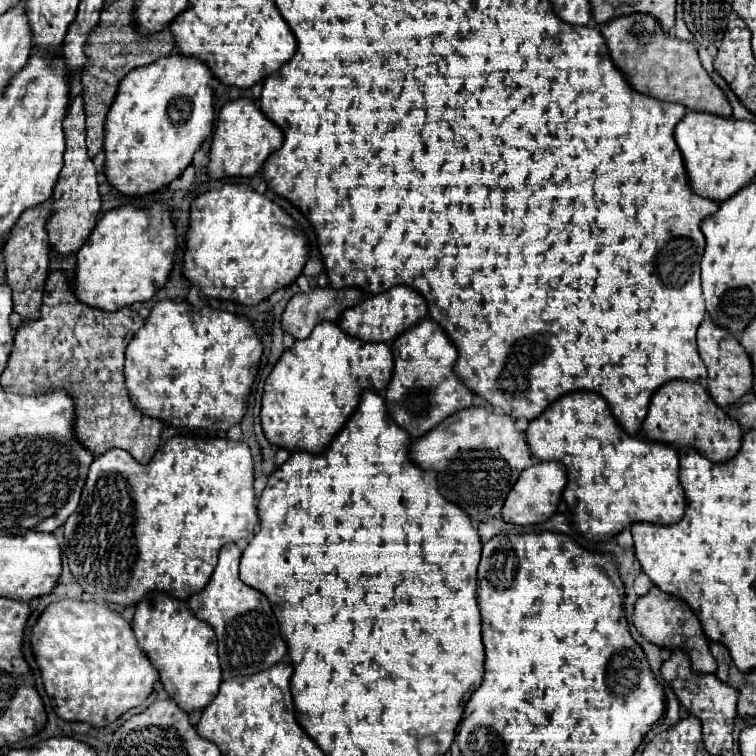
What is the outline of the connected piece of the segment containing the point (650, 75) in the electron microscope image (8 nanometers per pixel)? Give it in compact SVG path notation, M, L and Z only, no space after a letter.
M634 12L600 24L598 30L606 38L614 64L626 74L626 78L638 92L668 102L680 102L688 110L712 112L726 118L732 116L730 102L704 70L696 46L692 42L666 34L654 16Z

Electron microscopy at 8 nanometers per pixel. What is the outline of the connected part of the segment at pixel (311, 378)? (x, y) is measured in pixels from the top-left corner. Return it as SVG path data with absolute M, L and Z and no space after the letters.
M322 322L312 334L304 340L296 340L292 348L288 348L282 358L276 362L270 372L264 396L262 396L262 428L270 444L288 448L290 452L306 450L306 452L322 452L332 442L332 438L340 432L340 428L348 422L352 412L360 402L360 394L364 390L384 392L390 374L394 368L394 354L390 354L390 344L386 342L364 342L350 334L346 334L338 322Z

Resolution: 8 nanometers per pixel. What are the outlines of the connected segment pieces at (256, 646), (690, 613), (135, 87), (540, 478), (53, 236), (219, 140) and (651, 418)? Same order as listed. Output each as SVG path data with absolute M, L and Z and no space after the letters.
M226 544L220 550L218 564L208 580L208 584L192 594L188 598L190 610L208 622L218 638L218 656L220 656L220 666L224 678L234 678L234 676L248 676L262 672L270 668L272 664L280 662L288 646L280 634L278 620L272 612L272 606L268 598L244 582L240 582L238 576L238 564L240 564L240 554L242 550L236 544Z
M652 586L648 594L640 596L636 600L636 608L634 608L634 626L638 628L638 632L648 638L652 644L658 644L662 648L684 648L692 660L692 668L700 674L708 674L716 670L716 662L708 650L708 638L702 632L700 620L696 618L694 610L684 604L680 604L680 600L672 594L662 592L658 586Z
M182 54L158 58L158 62L126 74L104 126L104 174L116 190L126 196L142 196L160 190L186 170L194 152L212 132L210 78L212 72L200 58Z
M538 462L526 468L520 478L516 480L514 488L510 490L504 508L502 508L502 518L512 524L538 524L546 522L556 511L562 498L562 493L566 486L566 468L560 466L560 462Z
M76 96L74 102L70 104L70 112L64 120L64 136L66 136L66 152L64 152L64 168L58 176L58 182L54 186L54 204L52 204L52 216L46 224L48 236L50 236L50 244L52 248L56 248L56 252L70 254L70 252L78 252L82 248L82 244L86 242L86 238L90 236L94 224L98 222L100 216L100 194L98 194L98 180L96 180L96 168L92 158L88 156L86 150L86 116L84 116L84 100L82 96Z
M238 98L234 102L228 102L222 106L212 138L210 148L210 164L208 174L210 178L228 178L228 176L254 176L264 160L280 148L284 142L284 134L274 122L266 120L262 110L256 106L256 102L248 98Z
M670 380L660 386L652 400L642 426L642 434L654 442L666 442L674 448L692 446L712 462L730 460L742 442L742 428L734 418L730 418L708 394L700 382Z

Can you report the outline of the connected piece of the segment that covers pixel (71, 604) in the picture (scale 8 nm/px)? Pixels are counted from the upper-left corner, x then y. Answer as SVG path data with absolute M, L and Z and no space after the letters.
M62 598L50 604L32 628L32 650L40 666L46 694L54 698L56 714L64 720L88 722L98 728L108 726L120 714L140 706L150 696L154 682L158 680L158 670L146 652L138 646L132 624L126 622L124 616L112 610L108 604L82 602L72 598Z

